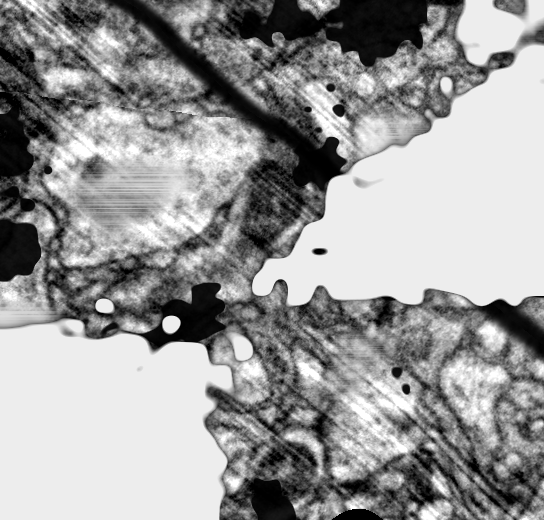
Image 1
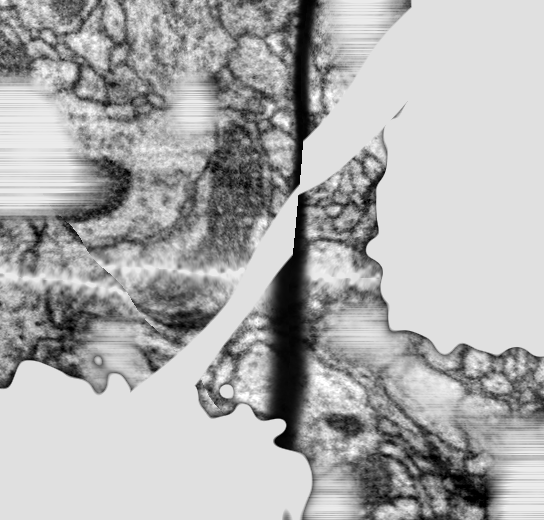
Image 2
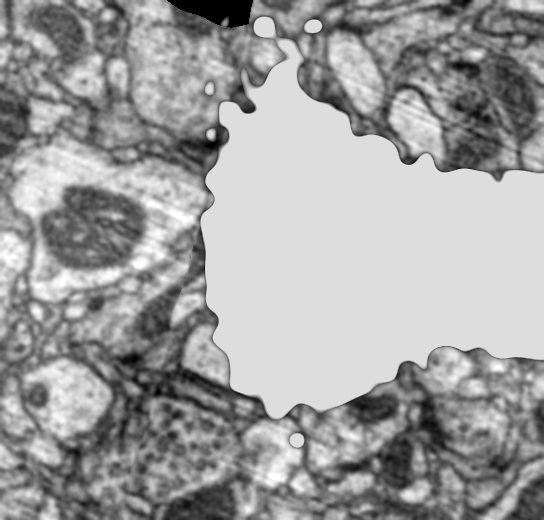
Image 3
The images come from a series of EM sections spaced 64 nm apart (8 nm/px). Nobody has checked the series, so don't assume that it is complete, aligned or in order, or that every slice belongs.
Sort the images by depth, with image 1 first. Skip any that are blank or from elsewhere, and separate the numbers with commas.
1, 2, 3

